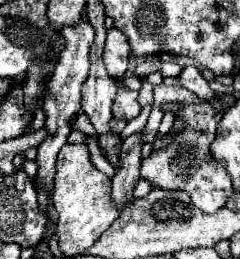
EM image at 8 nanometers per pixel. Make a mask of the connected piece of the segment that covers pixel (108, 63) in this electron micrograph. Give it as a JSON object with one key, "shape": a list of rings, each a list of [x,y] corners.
{"shape":[[[111,28],[107,30],[107,42],[105,42],[105,52],[103,52],[103,62],[109,72],[109,76],[119,78],[127,72],[129,68],[129,42],[121,30]]]}

